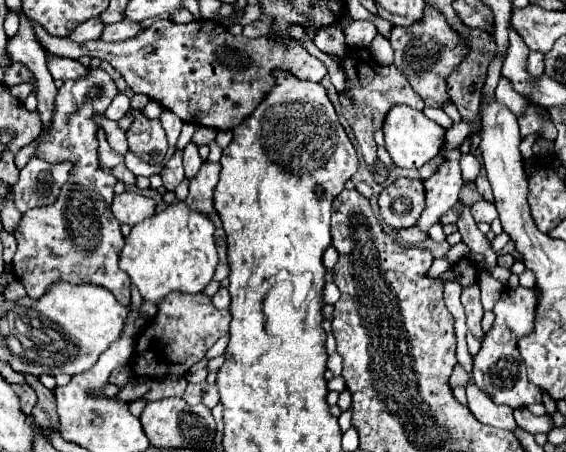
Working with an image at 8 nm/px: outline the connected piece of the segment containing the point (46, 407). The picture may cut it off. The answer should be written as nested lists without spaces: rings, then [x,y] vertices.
[[[26,374],[26,384],[30,384],[36,390],[36,396],[38,396],[38,402],[36,402],[34,410],[32,410],[34,422],[36,422],[36,426],[46,430],[46,434],[48,434],[50,428],[56,428],[56,402],[52,398],[52,390],[48,390],[32,374]]]

